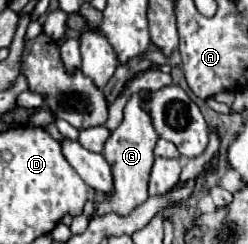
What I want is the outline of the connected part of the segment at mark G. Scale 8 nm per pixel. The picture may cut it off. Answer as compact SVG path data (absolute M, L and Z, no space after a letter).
M137 91L129 97L123 113L123 121L121 125L109 135L105 149L103 149L103 157L109 161L111 169L113 169L113 193L97 207L97 211L90 215L89 219L105 215L109 211L113 213L129 213L131 209L135 209L137 205L141 205L147 199L147 183L149 183L149 173L155 161L153 149L155 143L159 139L157 131L153 129L153 121L149 117L149 113L145 109L141 109L141 101L147 99L147 91Z

